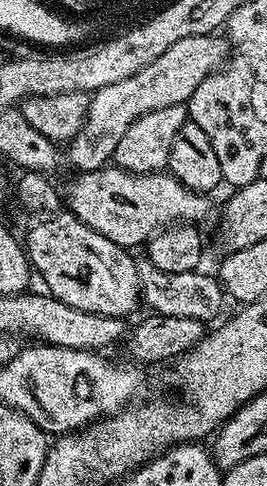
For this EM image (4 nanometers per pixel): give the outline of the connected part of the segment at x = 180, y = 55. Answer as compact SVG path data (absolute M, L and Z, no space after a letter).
M220 34L182 38L182 42L174 42L174 46L170 46L162 58L154 58L154 62L138 70L138 74L122 82L114 82L114 86L102 86L102 90L91 93L84 124L74 139L67 141L67 163L69 160L77 173L93 172L105 167L115 157L122 134L126 134L126 130L130 130L130 126L134 126L142 114L150 114L166 106L187 105L202 78L221 67L229 52L225 37Z

